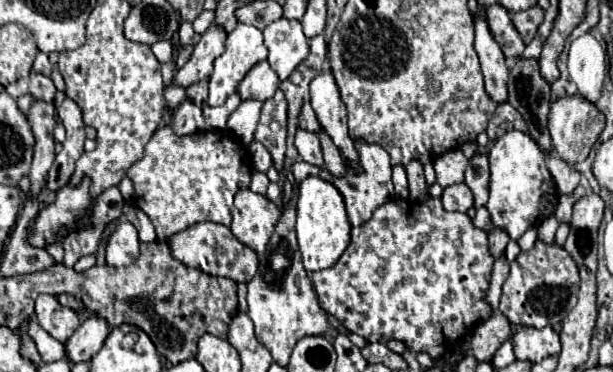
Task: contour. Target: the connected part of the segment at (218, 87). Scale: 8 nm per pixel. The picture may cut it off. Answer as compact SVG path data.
M237 24L227 36L225 54L215 60L213 76L209 76L209 106L221 106L231 96L245 74L257 62L267 58L263 36L255 26Z

